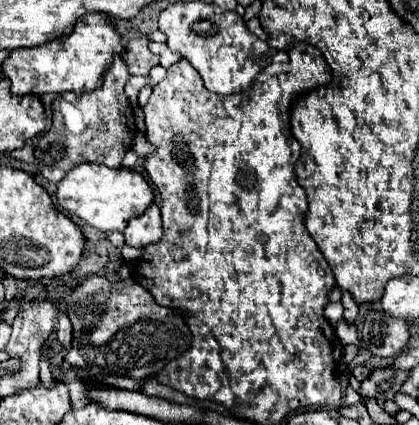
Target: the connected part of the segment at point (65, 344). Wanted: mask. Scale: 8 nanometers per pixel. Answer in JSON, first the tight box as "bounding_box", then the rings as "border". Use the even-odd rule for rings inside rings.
{"bounding_box":[55,313,73,349],"border":[[[61,313],[61,315],[59,315],[57,327],[55,327],[55,335],[57,335],[57,341],[61,343],[61,347],[63,347],[63,349],[69,349],[69,347],[71,347],[73,327],[71,327],[71,321],[69,321],[67,313]]]}

